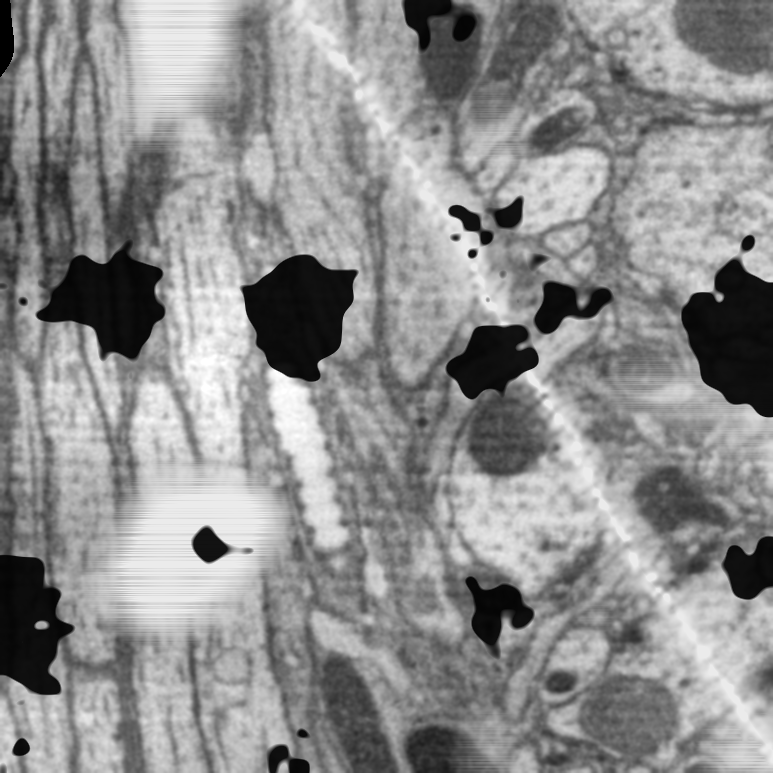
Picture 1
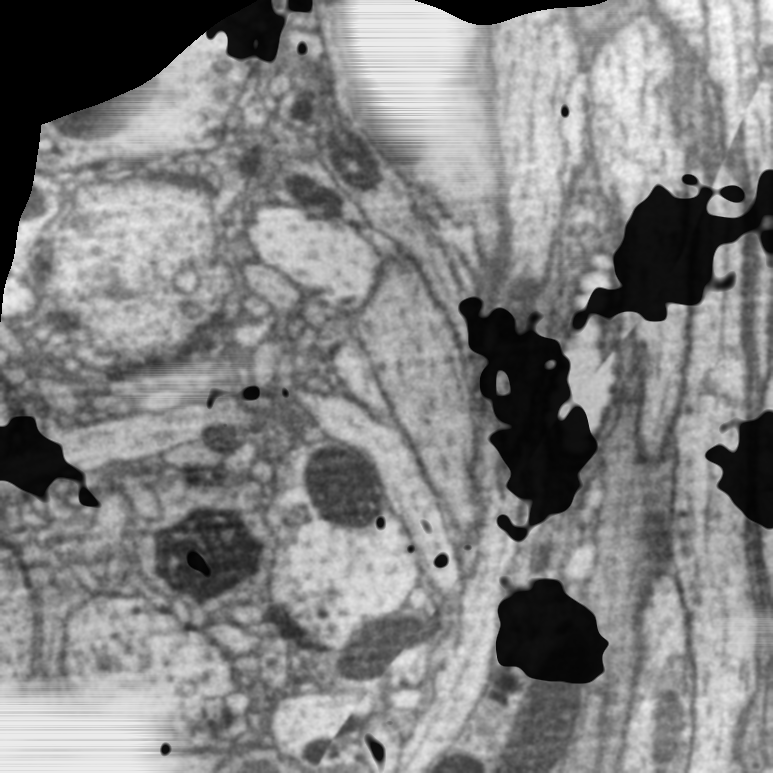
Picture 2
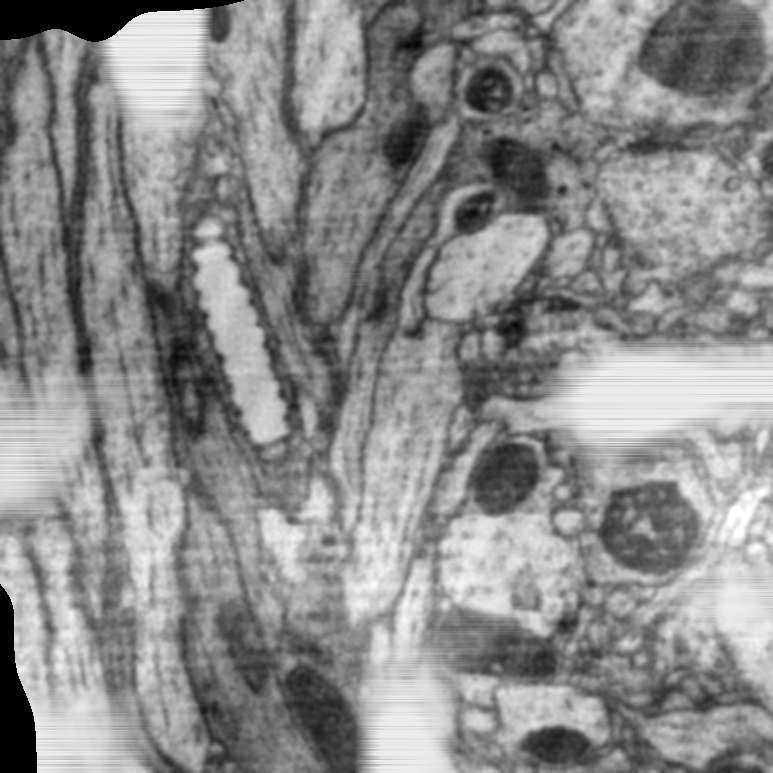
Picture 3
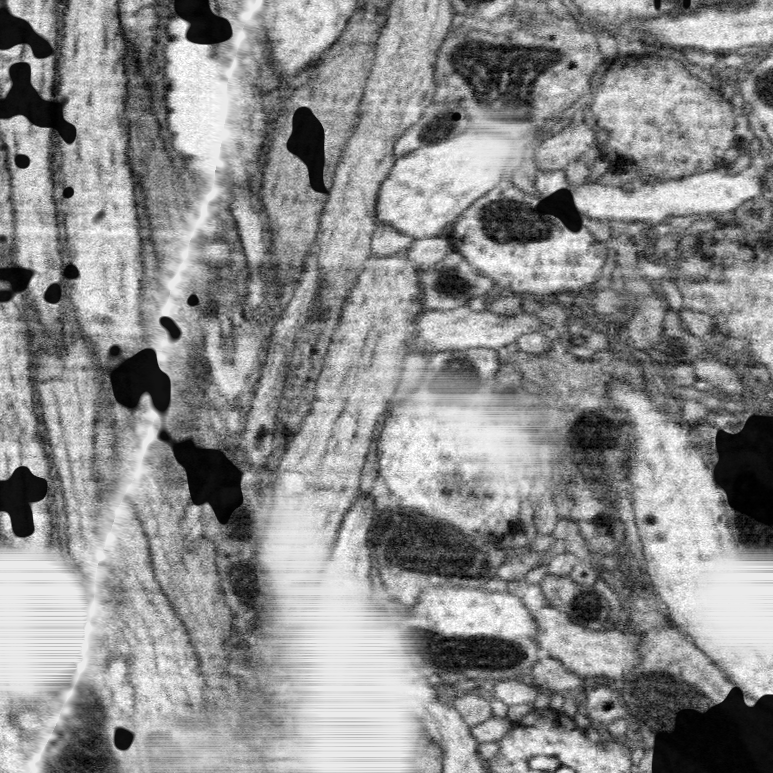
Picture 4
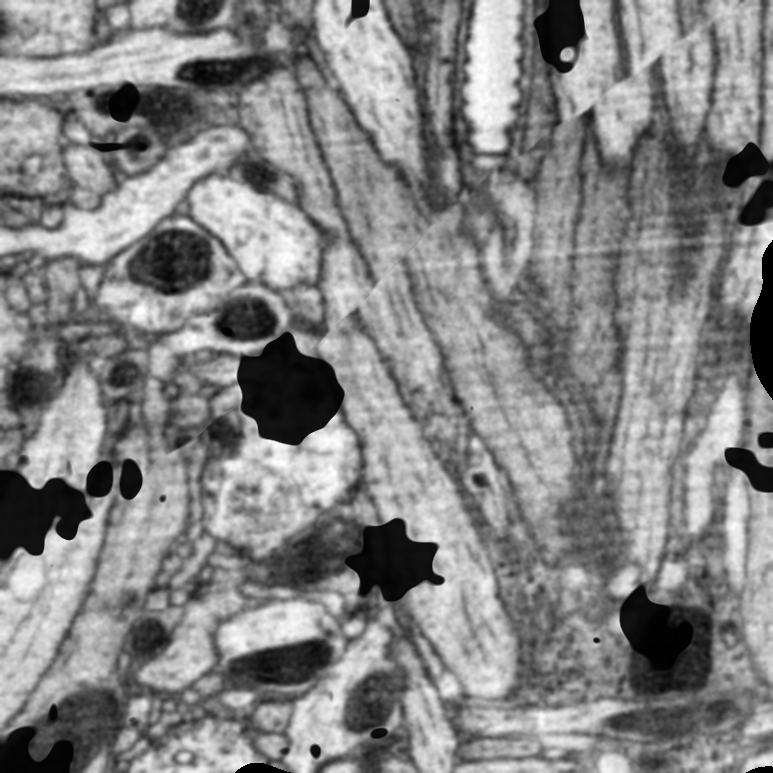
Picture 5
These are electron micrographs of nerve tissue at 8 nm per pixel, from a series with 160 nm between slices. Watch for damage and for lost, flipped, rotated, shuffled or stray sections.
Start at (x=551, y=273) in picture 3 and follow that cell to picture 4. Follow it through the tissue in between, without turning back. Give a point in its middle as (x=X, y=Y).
(x=554, y=154)

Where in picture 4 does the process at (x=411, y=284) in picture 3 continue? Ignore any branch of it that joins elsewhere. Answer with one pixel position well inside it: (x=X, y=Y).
(x=386, y=239)

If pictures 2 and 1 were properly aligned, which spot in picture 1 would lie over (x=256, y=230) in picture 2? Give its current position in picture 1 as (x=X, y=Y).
(x=590, y=179)

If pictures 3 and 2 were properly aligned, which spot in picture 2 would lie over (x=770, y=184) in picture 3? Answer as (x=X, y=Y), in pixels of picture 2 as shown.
(x=43, y=229)

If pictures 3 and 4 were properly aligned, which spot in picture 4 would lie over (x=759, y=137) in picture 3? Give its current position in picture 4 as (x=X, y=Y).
(x=746, y=60)

